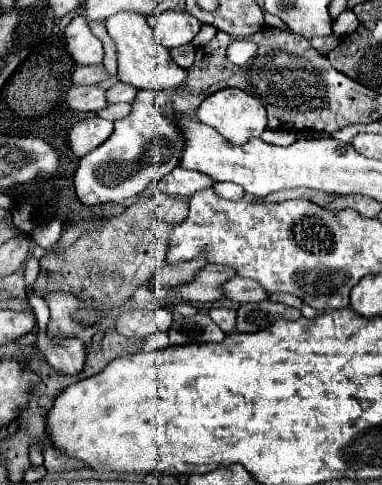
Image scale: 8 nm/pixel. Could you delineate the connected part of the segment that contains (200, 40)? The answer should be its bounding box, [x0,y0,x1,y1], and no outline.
[193,25,217,47]

